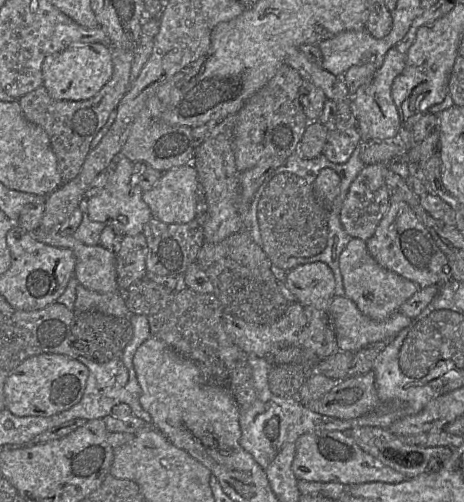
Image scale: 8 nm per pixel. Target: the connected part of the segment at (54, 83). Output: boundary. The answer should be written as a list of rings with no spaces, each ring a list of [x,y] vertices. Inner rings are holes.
[[[108,44],[72,45],[45,58],[42,64],[43,86],[56,100],[88,100],[109,81],[112,70],[111,47]]]

